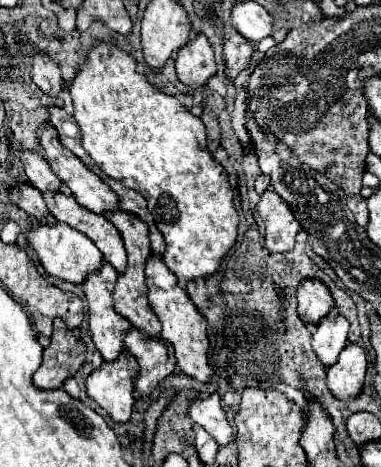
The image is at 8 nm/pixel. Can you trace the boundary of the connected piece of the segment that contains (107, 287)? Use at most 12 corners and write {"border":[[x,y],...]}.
{"border":[[103,260],[81,284],[89,332],[103,360],[115,360],[129,320],[113,308],[115,268]]}

